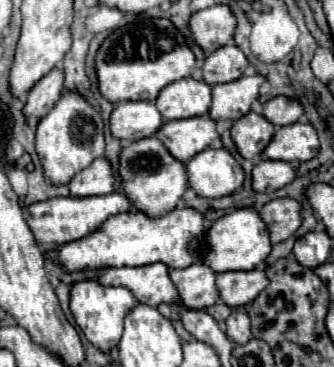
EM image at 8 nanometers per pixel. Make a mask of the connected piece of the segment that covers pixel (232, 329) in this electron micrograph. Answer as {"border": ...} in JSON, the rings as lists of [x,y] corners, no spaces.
{"border":[[[243,309],[231,311],[225,325],[227,325],[227,329],[225,329],[227,337],[231,341],[235,341],[237,345],[245,345],[245,341],[251,339],[251,321],[249,321],[247,311],[243,311]]]}

